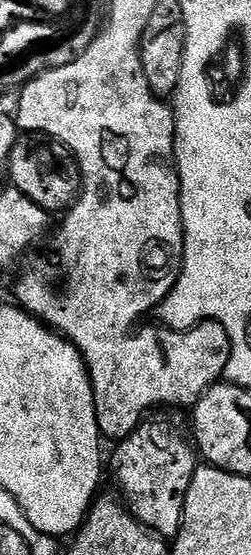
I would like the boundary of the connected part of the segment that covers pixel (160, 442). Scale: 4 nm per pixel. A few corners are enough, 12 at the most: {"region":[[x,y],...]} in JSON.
{"region":[[184,414],[146,418],[113,455],[130,513],[179,533],[199,466]]}

